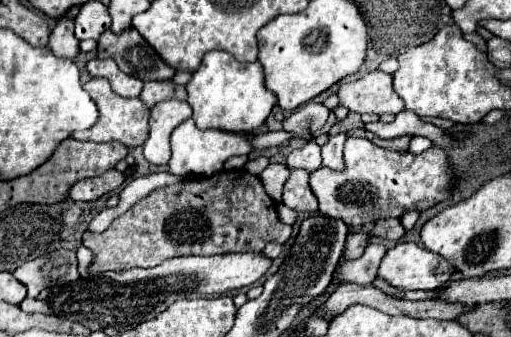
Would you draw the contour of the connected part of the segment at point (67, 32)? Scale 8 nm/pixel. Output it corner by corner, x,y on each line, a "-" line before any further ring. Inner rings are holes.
64,17
58,21
58,25
50,33
48,47
54,55
66,57
66,59
74,59
80,53
78,39
74,37
74,21
72,19

